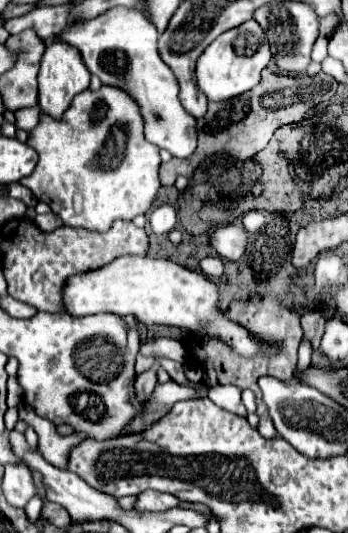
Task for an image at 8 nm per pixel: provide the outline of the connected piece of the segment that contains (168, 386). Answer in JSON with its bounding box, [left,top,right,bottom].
[125,379,199,433]

